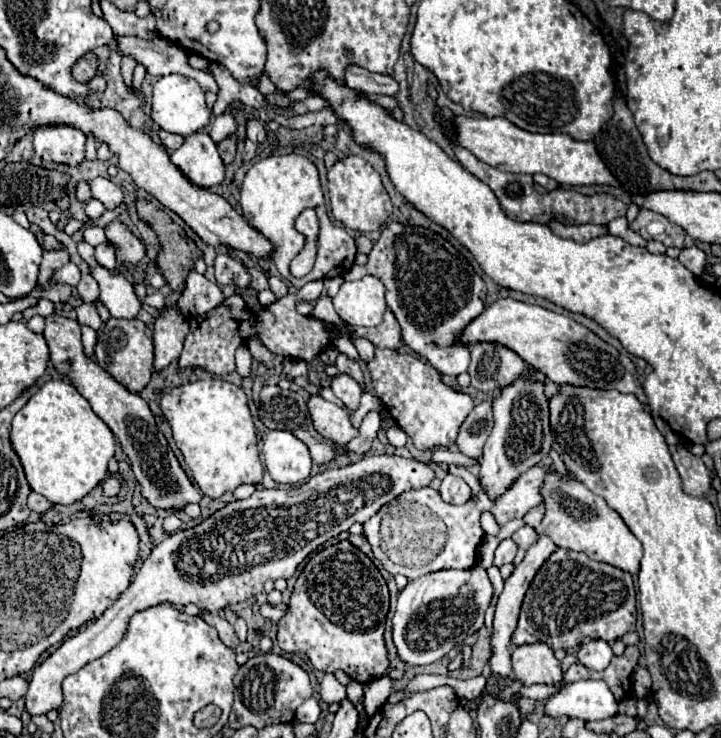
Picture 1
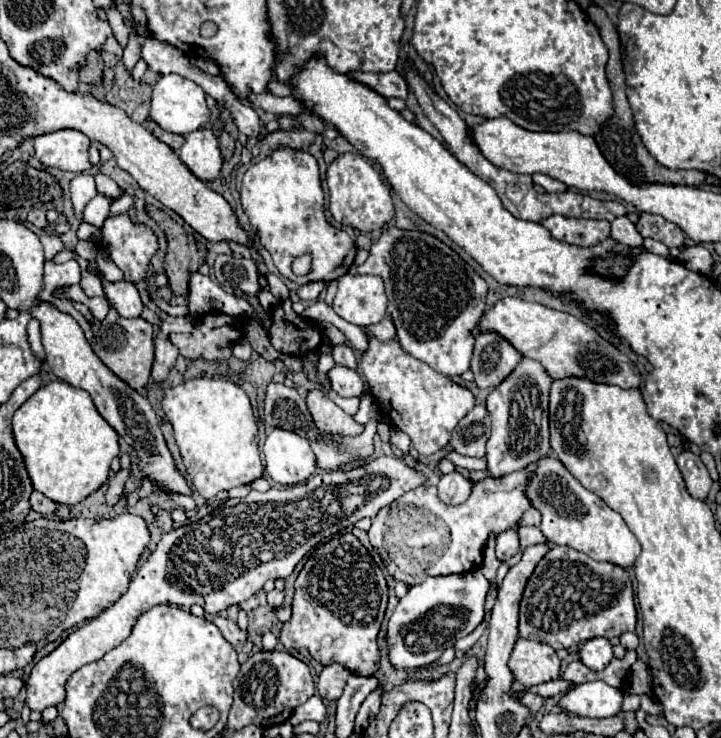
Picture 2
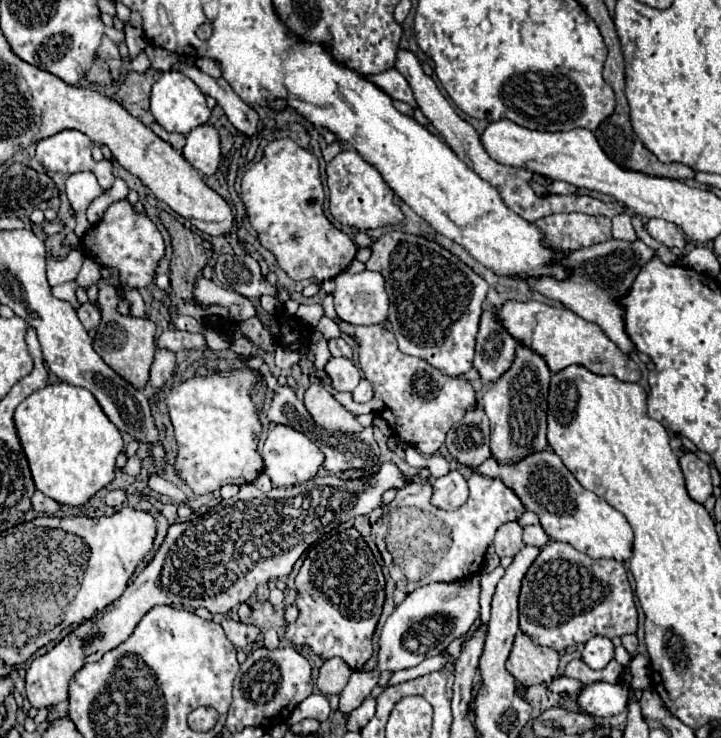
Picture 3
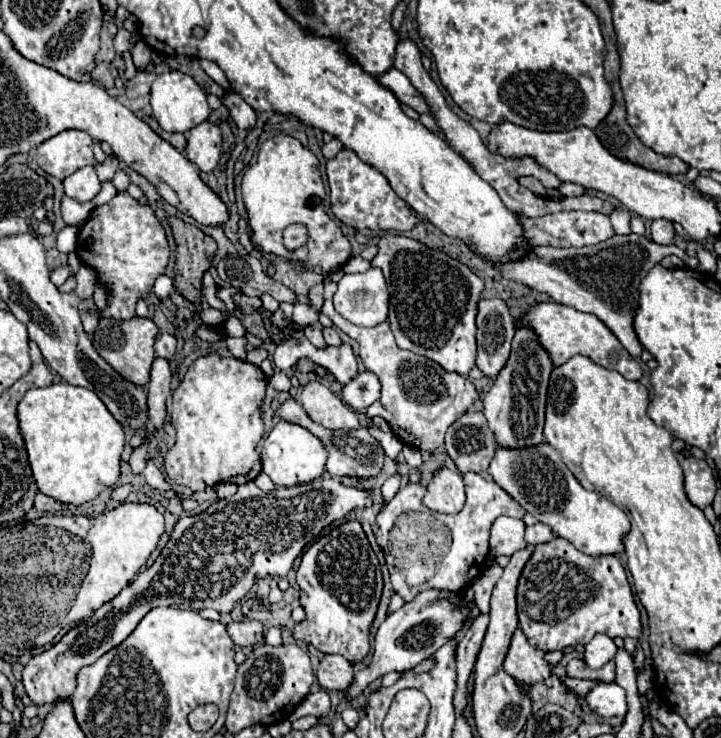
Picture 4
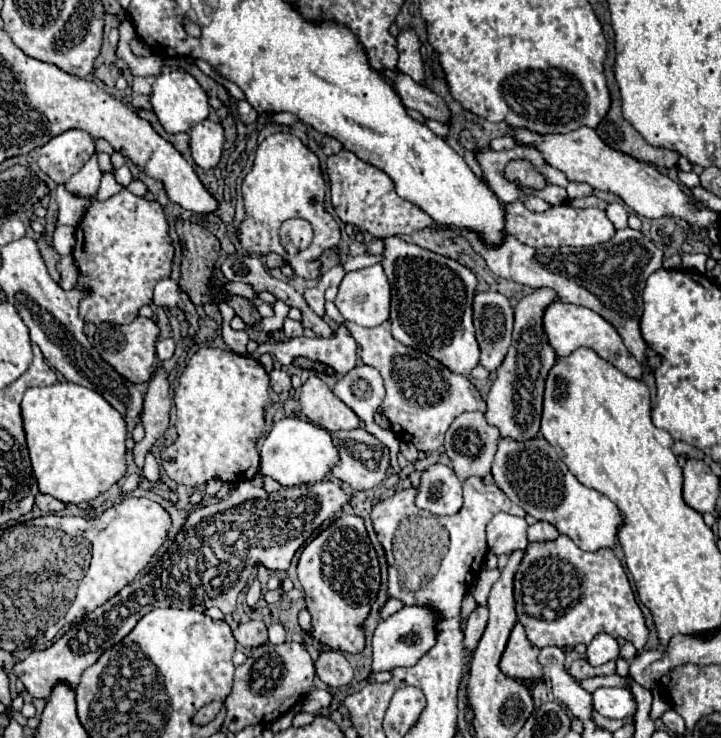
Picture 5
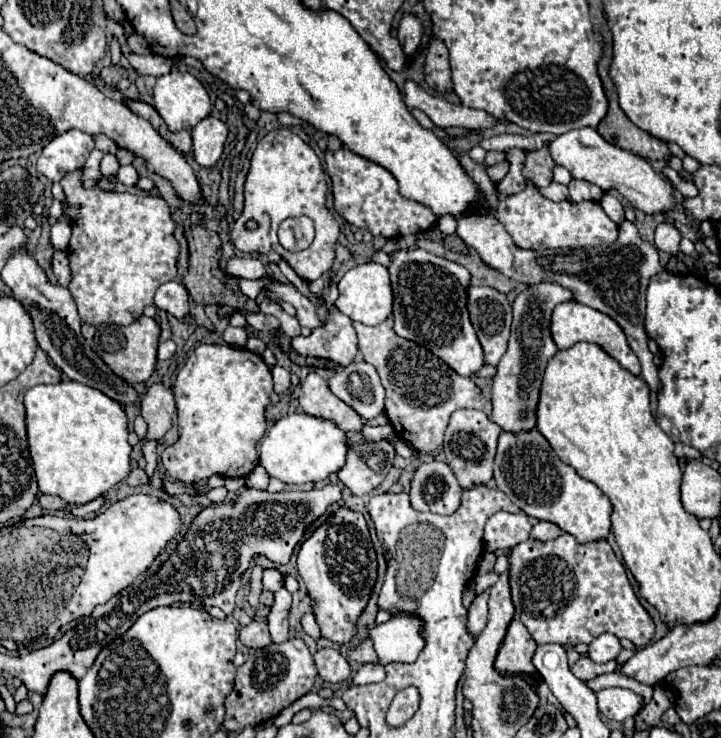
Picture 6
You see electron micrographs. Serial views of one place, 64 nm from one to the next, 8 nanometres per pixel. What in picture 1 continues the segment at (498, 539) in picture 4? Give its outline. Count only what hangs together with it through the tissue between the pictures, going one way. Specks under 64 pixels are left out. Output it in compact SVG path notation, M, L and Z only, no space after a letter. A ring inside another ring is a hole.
M512 538L502 540L502 542L498 544L496 552L494 552L494 564L496 564L498 568L504 566L504 564L512 564L516 552L518 552L518 546L516 546L516 542L514 542Z

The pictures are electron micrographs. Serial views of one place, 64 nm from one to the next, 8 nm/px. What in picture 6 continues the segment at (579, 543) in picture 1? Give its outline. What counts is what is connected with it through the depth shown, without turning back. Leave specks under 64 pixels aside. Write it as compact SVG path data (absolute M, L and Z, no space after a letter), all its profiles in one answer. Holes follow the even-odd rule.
M538 430L500 434L494 480L498 490L502 490L524 514L558 524L564 532L576 536L578 542L604 540L612 528L610 500L596 484L584 480L572 466L564 464Z

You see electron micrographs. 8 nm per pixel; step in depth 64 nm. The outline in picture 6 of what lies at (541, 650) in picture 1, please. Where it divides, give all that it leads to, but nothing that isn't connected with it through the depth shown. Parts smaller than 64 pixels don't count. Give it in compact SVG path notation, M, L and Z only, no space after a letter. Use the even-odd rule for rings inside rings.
M514 618L508 624L494 668L500 674L534 674L536 672L532 664L534 652L536 652L536 642L532 640L524 624L520 624L520 620Z

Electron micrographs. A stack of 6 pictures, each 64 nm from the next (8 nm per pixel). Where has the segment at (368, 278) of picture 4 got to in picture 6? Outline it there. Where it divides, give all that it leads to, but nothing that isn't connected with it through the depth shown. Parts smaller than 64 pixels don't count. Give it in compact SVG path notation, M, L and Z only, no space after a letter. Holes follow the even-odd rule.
M366 262L366 264L358 264L358 266L350 268L340 278L338 290L340 290L340 296L336 300L336 306L338 306L340 312L344 312L346 316L350 316L354 322L362 322L362 324L368 324L368 326L376 326L376 324L384 322L392 314L394 296L392 296L388 268L382 266L382 264Z

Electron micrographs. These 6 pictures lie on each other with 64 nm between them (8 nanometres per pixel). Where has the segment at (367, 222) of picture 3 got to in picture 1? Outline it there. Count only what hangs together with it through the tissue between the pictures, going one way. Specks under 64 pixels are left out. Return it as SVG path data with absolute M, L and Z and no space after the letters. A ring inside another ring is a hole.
M346 156L328 170L328 192L332 216L350 230L358 232L378 230L392 214L392 202L382 184L380 174L360 156Z

